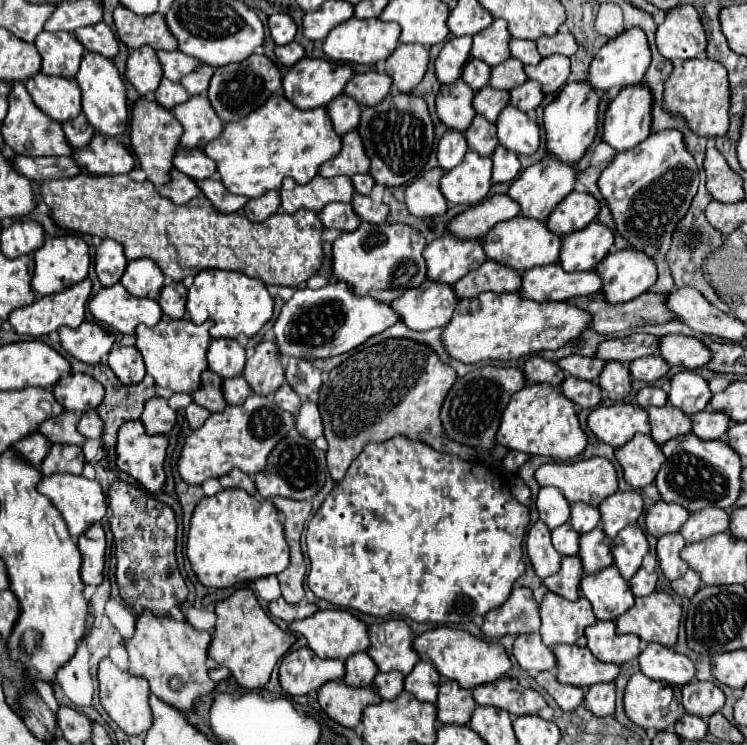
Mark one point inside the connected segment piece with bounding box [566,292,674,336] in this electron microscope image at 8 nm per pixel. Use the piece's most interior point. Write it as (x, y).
(648, 309)

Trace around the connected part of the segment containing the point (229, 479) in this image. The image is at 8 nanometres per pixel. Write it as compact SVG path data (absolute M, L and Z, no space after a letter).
M232 470L230 474L222 476L222 478L220 478L220 484L222 484L222 488L242 488L242 490L246 490L250 496L256 494L256 486L254 486L252 478L250 478L248 474L240 472L240 470Z

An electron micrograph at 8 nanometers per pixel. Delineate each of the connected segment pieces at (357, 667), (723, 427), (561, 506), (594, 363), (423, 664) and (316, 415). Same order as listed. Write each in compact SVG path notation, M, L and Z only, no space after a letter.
M358 652L358 654L350 656L344 666L346 666L344 682L346 682L346 686L352 686L352 688L372 686L372 680L378 674L374 660L370 660L370 656L366 652Z
M702 410L694 414L690 420L692 420L692 432L702 440L724 438L724 434L730 428L730 418L724 412Z
M540 488L536 496L536 510L540 520L552 530L556 526L562 526L570 518L570 504L566 498L562 498L562 492L556 488Z
M572 354L572 356L568 356L568 358L558 360L556 364L558 364L566 374L570 374L570 376L574 376L574 378L594 382L594 380L598 378L598 374L602 372L602 368L604 368L606 362L600 362L600 360L594 358L594 356L586 358L586 356Z
M422 658L414 670L404 678L404 690L414 694L420 702L436 702L440 674L430 660Z
M306 400L298 412L298 420L296 420L296 430L306 436L308 440L316 440L322 436L322 420L320 420L320 412L318 412L318 404Z

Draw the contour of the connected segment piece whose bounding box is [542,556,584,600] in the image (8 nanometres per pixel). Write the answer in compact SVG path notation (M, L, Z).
M564 556L562 558L562 564L560 564L560 572L554 574L554 576L548 576L542 580L542 584L566 598L566 600L578 600L578 584L580 584L580 578L582 578L582 564L580 564L580 558L578 556Z

